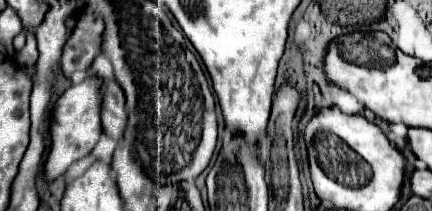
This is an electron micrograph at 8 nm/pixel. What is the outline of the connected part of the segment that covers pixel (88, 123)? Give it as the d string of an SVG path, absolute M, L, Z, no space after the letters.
M90 75L82 83L70 85L54 103L52 123L50 123L50 151L48 151L48 157L44 163L44 179L48 183L54 181L56 177L64 175L66 169L74 161L86 157L94 149L94 145L100 137L100 131L102 131L100 101L102 101L100 81L98 81L98 77Z

